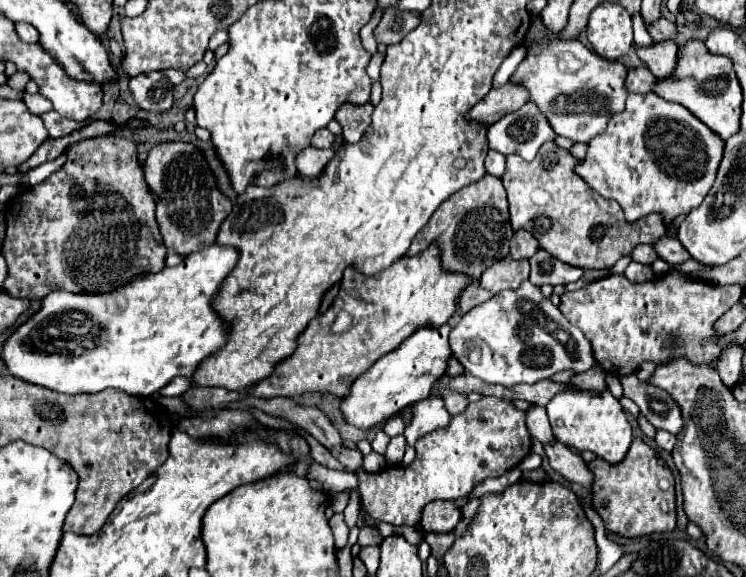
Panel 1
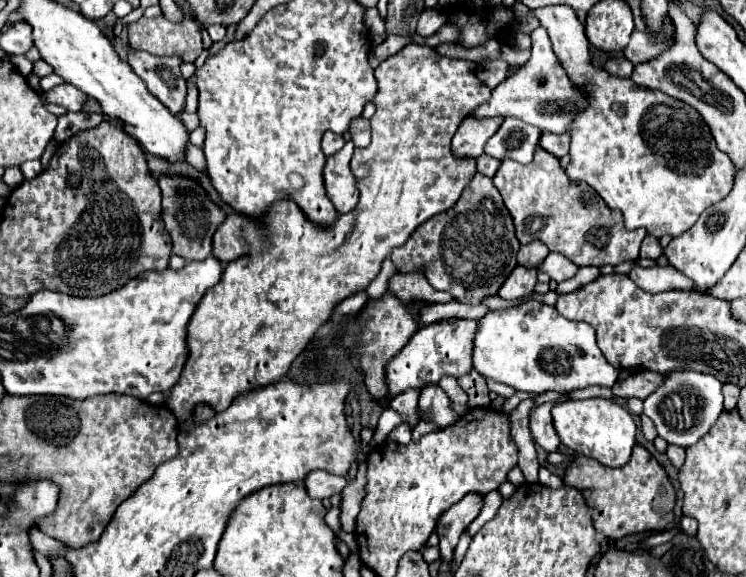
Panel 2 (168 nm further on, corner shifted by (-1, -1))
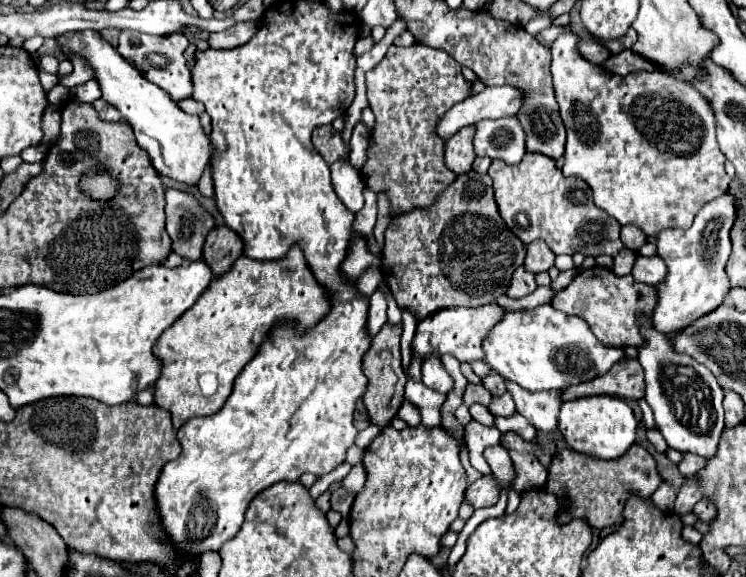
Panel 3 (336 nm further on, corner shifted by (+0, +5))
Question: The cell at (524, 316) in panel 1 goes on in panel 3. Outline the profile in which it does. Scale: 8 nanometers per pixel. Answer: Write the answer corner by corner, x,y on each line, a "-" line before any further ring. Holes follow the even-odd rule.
551,304
533,310
507,312
483,342
485,362
503,378
525,390
563,390
571,384
593,380
605,374
613,362
625,356
623,348
601,344
585,320
557,312

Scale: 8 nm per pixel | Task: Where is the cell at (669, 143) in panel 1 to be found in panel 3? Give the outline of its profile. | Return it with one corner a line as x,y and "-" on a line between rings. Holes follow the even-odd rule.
569,28
565,30
565,34
561,34
553,46
551,46
551,74
553,74
553,86
555,86
555,94
557,94
557,102
561,106
561,118
563,124
567,128
567,144
565,144
565,164
563,164
563,174
565,176
579,176
583,178
591,190
593,190
593,200
595,206
605,210
611,218
615,218
619,224
635,224
637,228
641,228
647,236
657,236
657,232
665,230
665,228
689,228
695,214
703,208
703,204
707,204
713,198
719,198
727,192
729,186
729,176
725,172
725,156
719,150
719,144
715,140
715,114
711,110
711,104
701,96
701,92
691,86
685,84
681,80
675,80
671,76
665,76
661,72
629,72
627,76
613,76
611,72
601,70
595,64
589,64
587,60
581,60
581,56
577,56
577,34
571,34

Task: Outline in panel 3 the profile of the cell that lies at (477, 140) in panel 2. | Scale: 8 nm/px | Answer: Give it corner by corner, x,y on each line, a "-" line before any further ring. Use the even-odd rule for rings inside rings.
463,128
461,132
457,132
457,136
453,140
449,140
445,144
445,166
453,174
461,176
471,170
473,160
475,160
473,128

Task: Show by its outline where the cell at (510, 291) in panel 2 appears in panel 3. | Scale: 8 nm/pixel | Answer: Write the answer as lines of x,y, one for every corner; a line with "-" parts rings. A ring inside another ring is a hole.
521,266
521,268
517,268
517,272
513,274
513,280
511,280
511,284
509,284
507,296
509,296
509,298
523,298
523,296
531,294
535,288
537,288
537,284
535,284
535,274
527,272
527,270

